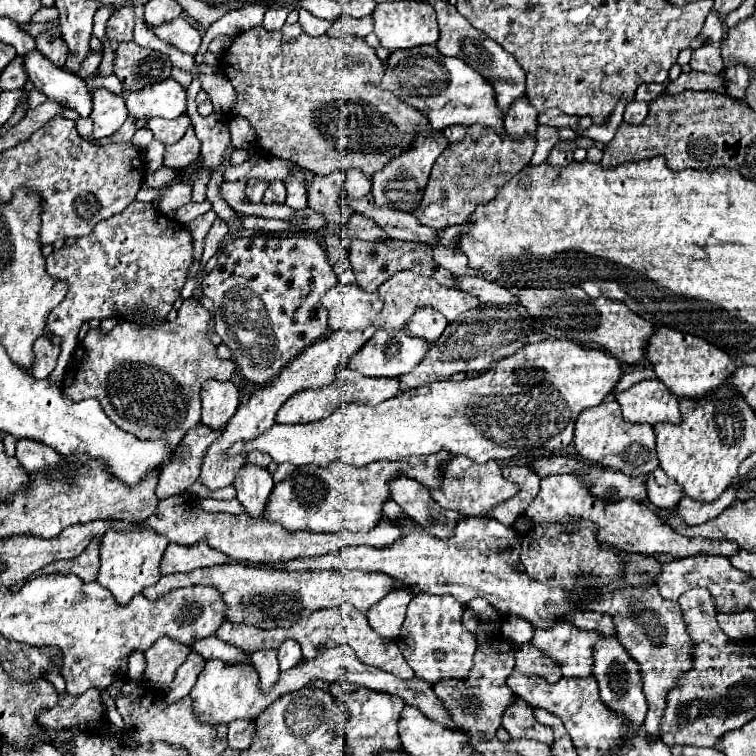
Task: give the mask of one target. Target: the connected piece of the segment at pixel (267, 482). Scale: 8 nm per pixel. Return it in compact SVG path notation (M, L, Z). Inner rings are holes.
M243 465L239 477L235 477L235 489L239 503L247 509L247 515L263 519L273 485L273 477L267 469L259 469L259 465Z

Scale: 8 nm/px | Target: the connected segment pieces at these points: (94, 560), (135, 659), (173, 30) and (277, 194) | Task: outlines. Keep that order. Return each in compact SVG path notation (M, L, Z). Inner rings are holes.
M95 537L95 541L91 541L91 545L87 545L87 549L77 559L53 561L47 567L37 571L35 576L53 573L75 573L83 581L95 581L97 573L99 573L99 545L101 545L101 539Z
M133 653L129 657L129 677L131 679L141 679L145 671L145 655L143 653Z
M177 17L175 21L169 21L167 25L147 25L147 29L151 29L159 39L175 45L177 49L181 49L183 53L189 55L197 55L199 45L201 45L201 33L197 29L193 29L183 17Z
M273 181L273 183L269 183L269 187L267 187L265 195L263 195L263 201L265 203L283 203L285 195L287 195L285 185L281 181Z

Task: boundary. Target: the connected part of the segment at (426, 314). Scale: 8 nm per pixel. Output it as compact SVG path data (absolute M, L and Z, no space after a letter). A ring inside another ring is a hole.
M417 309L411 317L411 321L407 321L407 331L415 337L427 339L431 345L433 341L439 339L439 335L447 327L447 323L449 321L441 313L435 313L435 309Z

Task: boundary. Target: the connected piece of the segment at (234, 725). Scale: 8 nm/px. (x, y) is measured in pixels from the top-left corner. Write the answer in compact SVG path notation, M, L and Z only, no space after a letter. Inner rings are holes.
M235 719L229 723L229 747L247 749L255 737L255 723L245 719Z

